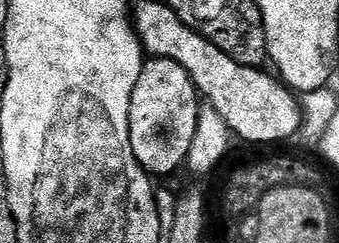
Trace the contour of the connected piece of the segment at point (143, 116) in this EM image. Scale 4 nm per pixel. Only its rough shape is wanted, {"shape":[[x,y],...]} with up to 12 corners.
{"shape":[[167,58],[143,65],[130,147],[147,174],[187,161],[200,95]]}

